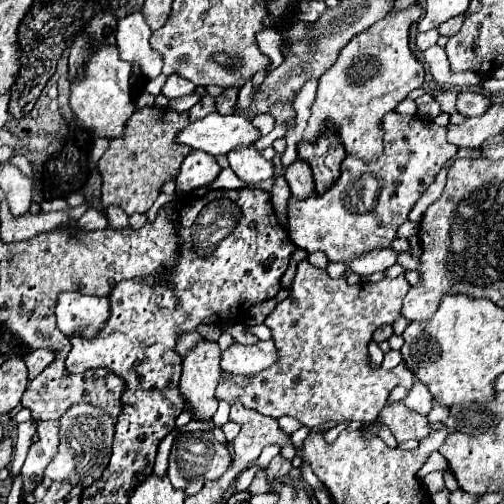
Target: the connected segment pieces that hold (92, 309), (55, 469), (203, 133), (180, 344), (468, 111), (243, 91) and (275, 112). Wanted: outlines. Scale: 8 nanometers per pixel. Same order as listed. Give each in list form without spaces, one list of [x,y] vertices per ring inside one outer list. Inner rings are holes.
[[[63,291],[57,297],[55,317],[61,333],[73,335],[73,331],[83,331],[85,337],[93,337],[109,317],[109,299]]]
[[[77,403],[75,407],[69,407],[63,413],[63,419],[59,421],[59,451],[53,459],[51,465],[45,469],[45,477],[51,481],[71,481],[75,483],[85,483],[83,487],[89,487],[93,481],[101,477],[105,471],[109,457],[111,457],[111,443],[113,443],[113,433],[115,433],[115,421],[107,411],[101,407],[89,405],[89,403]]]
[[[211,113],[179,131],[177,143],[217,157],[229,153],[235,147],[253,145],[257,137],[259,131],[245,117]]]
[[[191,331],[191,333],[183,333],[183,335],[179,335],[179,339],[177,339],[177,353],[183,357],[183,355],[187,355],[193,347],[195,347],[195,343],[201,339],[201,335],[197,333],[197,331]]]
[[[461,91],[457,95],[457,111],[465,117],[473,117],[473,115],[481,115],[491,103],[487,101],[485,95],[475,93],[475,91]]]
[[[248,80],[247,83],[245,83],[243,87],[240,88],[237,107],[240,109],[249,109],[251,105],[252,90],[253,85],[251,83],[251,80]]]
[[[283,101],[283,103],[275,103],[275,105],[271,105],[271,115],[275,117],[277,123],[283,123],[283,121],[295,117],[295,109],[293,109],[291,103],[285,103],[285,101]]]

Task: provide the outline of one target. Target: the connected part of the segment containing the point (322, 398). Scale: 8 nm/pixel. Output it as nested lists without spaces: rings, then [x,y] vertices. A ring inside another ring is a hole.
[[[307,259],[297,263],[297,275],[293,281],[293,289],[287,299],[283,299],[265,319],[265,325],[271,329],[271,339],[279,351],[279,363],[261,371],[259,375],[221,375],[219,387],[215,389],[217,401],[227,401],[233,405],[241,401],[243,407],[259,411],[267,417],[279,419],[281,415],[289,415],[299,419],[305,427],[317,429],[327,421],[363,421],[373,423],[381,409],[387,403],[389,393],[399,385],[397,377],[391,370],[371,369],[367,363],[367,343],[371,335],[381,325],[393,325],[393,321],[401,315],[401,301],[409,291],[409,283],[405,275],[395,279],[379,281],[379,283],[357,283],[349,285],[345,277],[331,279],[325,269],[313,267]]]

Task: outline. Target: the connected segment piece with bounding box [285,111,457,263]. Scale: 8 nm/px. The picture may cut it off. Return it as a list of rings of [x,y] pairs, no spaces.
[[[395,111],[383,117],[383,155],[373,163],[363,163],[347,155],[341,163],[341,175],[323,195],[307,199],[289,197],[285,227],[291,241],[305,251],[323,251],[329,261],[347,263],[353,257],[373,249],[389,247],[397,227],[407,221],[409,211],[421,193],[435,181],[441,167],[457,155],[457,147],[447,143],[447,127],[421,117],[399,115]]]

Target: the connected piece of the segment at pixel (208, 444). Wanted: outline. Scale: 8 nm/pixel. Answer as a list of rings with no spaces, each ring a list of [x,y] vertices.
[[[195,431],[195,433],[181,433],[175,437],[169,455],[169,479],[175,489],[185,491],[187,495],[195,495],[201,491],[205,481],[219,479],[227,467],[231,465],[231,455],[227,445],[215,441],[209,431]]]

